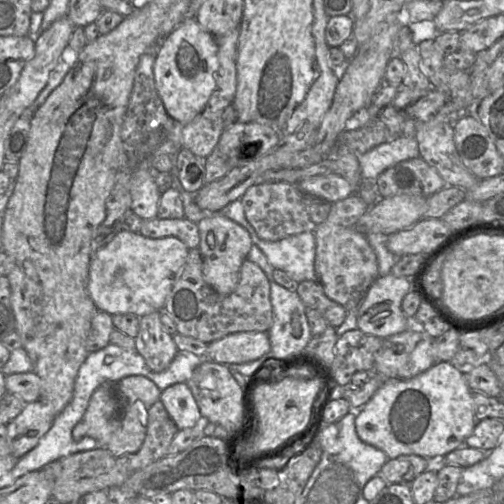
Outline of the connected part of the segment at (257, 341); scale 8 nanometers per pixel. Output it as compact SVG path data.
M238 332L209 343L205 356L219 364L241 364L261 358L270 349L267 332Z

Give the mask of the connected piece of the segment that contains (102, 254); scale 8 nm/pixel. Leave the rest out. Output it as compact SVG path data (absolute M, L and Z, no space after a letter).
M119 231L105 246L97 250L89 267L88 292L99 311L111 316L134 314L139 318L153 312L164 311L173 285L186 264L190 249L176 237L152 239L139 232Z

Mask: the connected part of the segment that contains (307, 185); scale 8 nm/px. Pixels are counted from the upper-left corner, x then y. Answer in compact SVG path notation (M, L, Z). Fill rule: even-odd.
M339 174L310 177L299 182L297 186L304 193L329 203L346 199L354 193L351 184Z

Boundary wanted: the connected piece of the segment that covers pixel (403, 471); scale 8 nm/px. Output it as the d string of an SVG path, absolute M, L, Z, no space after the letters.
M401 455L395 459L388 459L382 466L379 476L387 484L408 484L426 471L428 459L419 455Z

